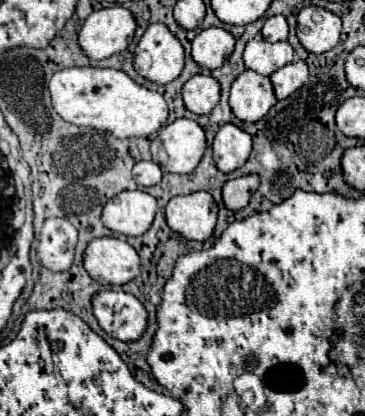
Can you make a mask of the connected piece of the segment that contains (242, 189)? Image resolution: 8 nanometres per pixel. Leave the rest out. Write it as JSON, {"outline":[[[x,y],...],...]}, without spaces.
{"outline":[[[246,174],[242,178],[228,180],[222,186],[222,198],[224,198],[226,208],[230,208],[230,210],[244,208],[248,204],[250,196],[258,190],[258,186],[260,186],[258,174]]]}

